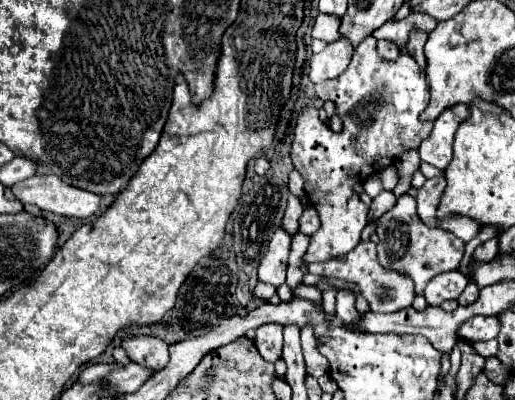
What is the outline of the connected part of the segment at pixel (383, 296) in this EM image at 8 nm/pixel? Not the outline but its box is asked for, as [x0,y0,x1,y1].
[307,240,415,312]

